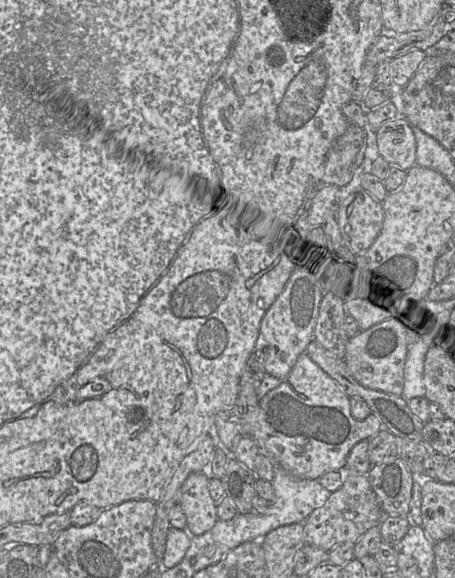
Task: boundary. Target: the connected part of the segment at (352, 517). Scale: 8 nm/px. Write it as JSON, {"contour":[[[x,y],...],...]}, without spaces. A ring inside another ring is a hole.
{"contour":[[[344,468],[341,488],[331,493],[324,505],[313,510],[304,521],[306,543],[328,552],[342,543],[356,543],[367,530],[379,526],[384,517],[368,476]]]}

